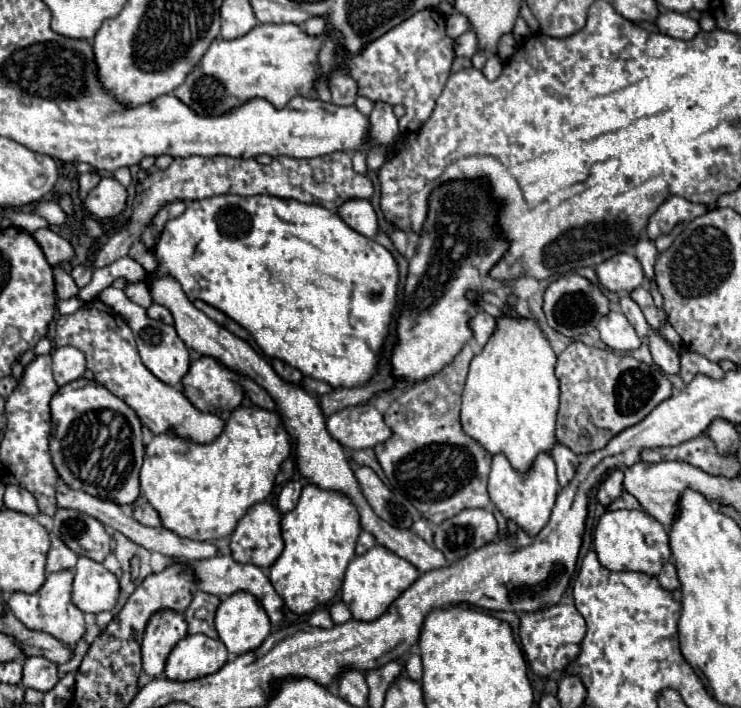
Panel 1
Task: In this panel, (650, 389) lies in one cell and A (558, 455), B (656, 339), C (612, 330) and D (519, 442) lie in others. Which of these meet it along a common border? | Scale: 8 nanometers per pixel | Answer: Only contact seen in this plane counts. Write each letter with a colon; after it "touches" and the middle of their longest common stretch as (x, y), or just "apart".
A: touches (568, 447)
B: touches (661, 369)
C: touches (616, 351)
D: touches (558, 407)

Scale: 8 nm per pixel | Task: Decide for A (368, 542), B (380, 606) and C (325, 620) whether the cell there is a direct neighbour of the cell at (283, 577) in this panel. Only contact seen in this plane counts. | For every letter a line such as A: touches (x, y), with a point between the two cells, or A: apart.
A: touches (356, 542)
B: touches (345, 571)
C: touches (316, 609)

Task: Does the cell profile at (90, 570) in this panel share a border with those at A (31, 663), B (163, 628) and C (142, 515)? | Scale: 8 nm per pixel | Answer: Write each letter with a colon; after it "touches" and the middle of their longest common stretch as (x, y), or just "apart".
A: apart
B: apart
C: apart

